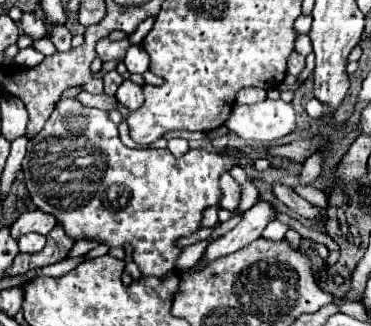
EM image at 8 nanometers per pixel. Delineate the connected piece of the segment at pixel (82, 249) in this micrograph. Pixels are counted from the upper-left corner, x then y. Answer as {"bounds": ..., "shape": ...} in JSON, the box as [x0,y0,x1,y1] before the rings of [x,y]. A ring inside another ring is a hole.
{"bounds":[69,241,99,257],"shape":[[[77,241],[75,247],[71,249],[69,257],[79,257],[79,255],[87,255],[99,241]]]}

